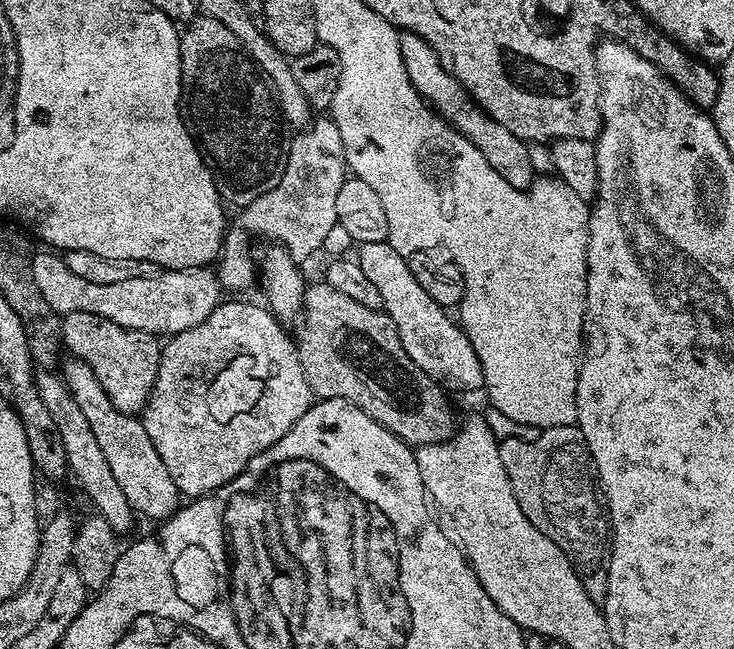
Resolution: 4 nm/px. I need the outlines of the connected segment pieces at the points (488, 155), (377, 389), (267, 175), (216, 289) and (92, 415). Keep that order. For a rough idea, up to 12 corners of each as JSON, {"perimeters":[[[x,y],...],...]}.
{"perimeters":[[[420,36],[401,39],[414,90],[510,186],[534,179],[528,144],[498,126]],[[305,287],[294,336],[313,397],[409,446],[453,436],[445,389],[387,313]],[[217,18],[180,32],[180,102],[225,205],[282,182],[272,81]],[[52,250],[32,257],[42,298],[167,338],[222,300],[211,267],[89,282]],[[86,362],[62,379],[133,513],[181,507],[143,419],[118,410]]]}

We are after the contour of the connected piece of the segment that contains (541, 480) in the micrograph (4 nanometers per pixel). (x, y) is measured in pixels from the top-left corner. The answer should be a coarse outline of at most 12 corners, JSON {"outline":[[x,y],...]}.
{"outline":[[576,424],[500,440],[522,514],[603,605],[612,557]]}

